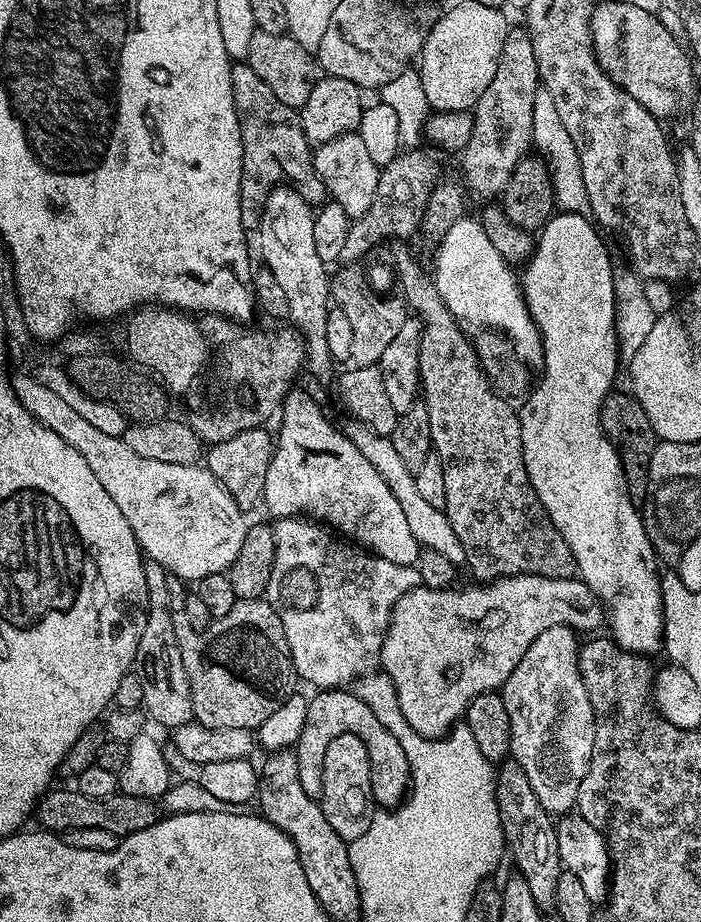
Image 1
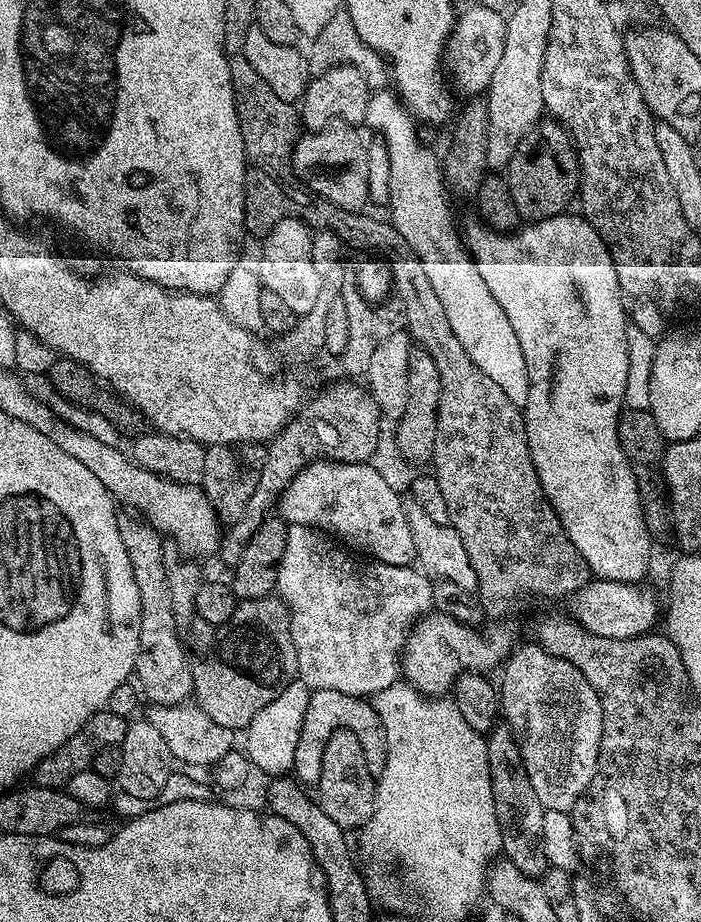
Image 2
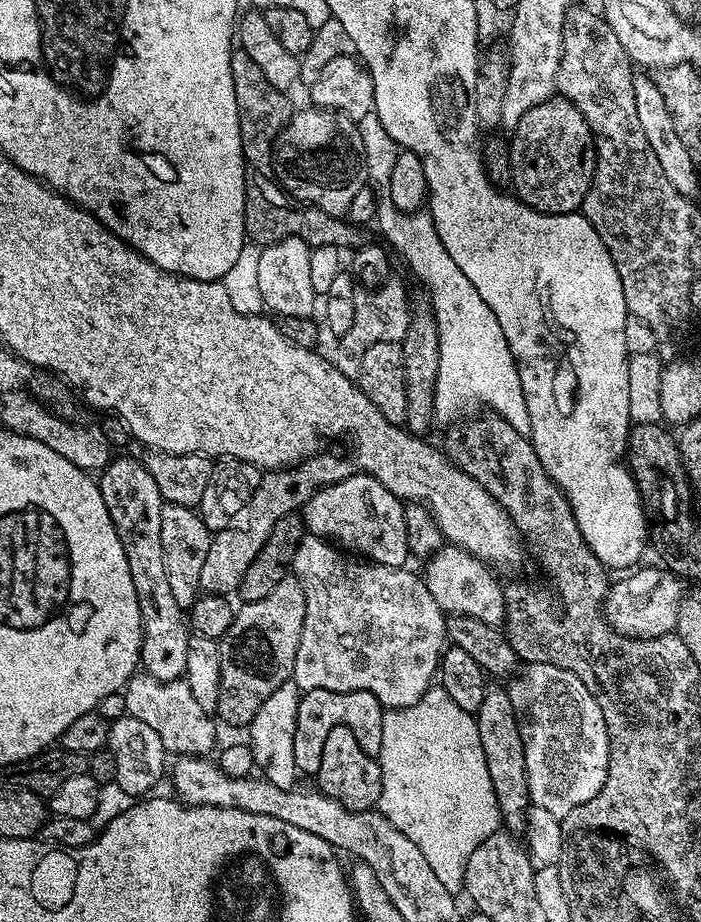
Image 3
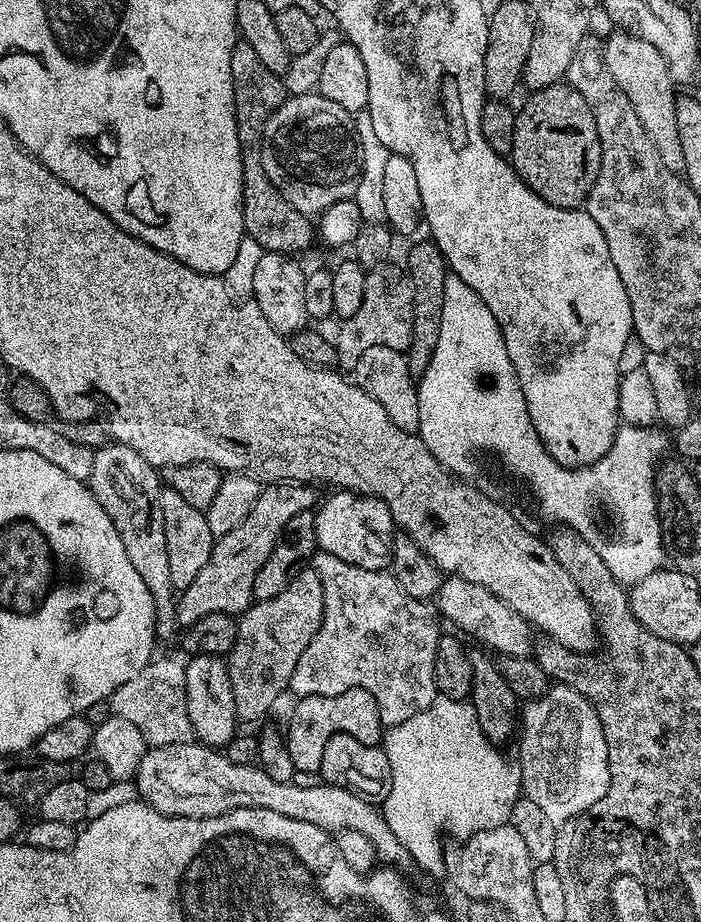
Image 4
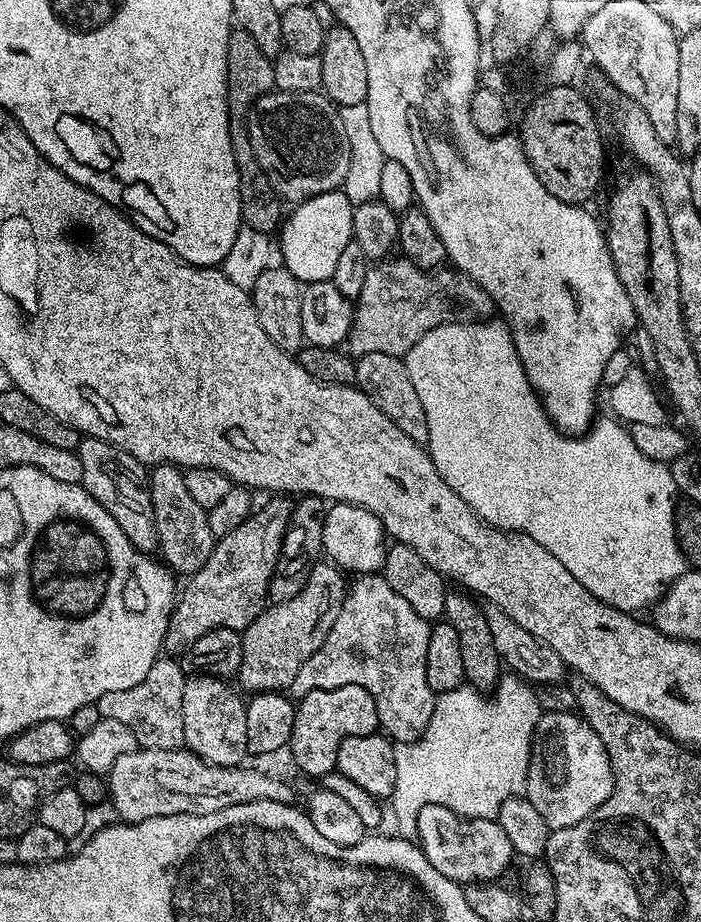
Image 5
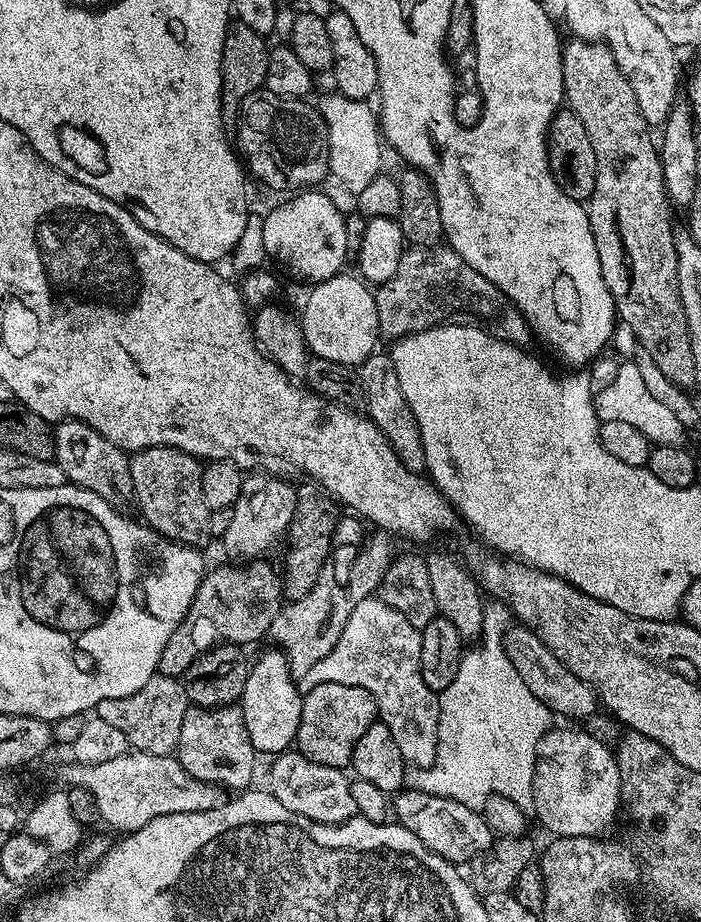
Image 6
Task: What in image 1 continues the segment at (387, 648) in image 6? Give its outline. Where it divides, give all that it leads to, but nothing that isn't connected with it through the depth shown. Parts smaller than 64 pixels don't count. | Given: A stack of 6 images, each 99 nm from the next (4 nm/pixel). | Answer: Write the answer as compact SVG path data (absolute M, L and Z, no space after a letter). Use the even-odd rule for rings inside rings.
M285 516L277 519L272 524L272 529L274 530L274 550L276 553L274 554L274 570L270 570L270 586L266 593L266 599L271 608L278 614L278 618L282 622L282 630L286 630L286 642L290 646L290 658L297 677L301 681L305 680L306 683L313 684L313 689L316 690L343 689L345 686L351 685L357 676L365 675L379 665L380 647L384 645L394 606L398 602L398 598L402 598L402 594L406 594L412 588L421 587L419 570L416 566L410 564L386 562L386 558L373 556L364 550L357 550L351 543L333 535L327 527L321 526L308 518Z

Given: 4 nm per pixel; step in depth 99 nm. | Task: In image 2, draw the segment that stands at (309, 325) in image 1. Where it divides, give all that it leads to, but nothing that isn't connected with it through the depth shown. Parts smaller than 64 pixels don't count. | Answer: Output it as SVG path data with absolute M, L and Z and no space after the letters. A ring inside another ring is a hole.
M292 216L280 220L267 236L263 237L264 253L258 259L260 269L260 281L265 289L274 294L279 294L286 306L290 306L299 317L305 316L310 310L314 310L314 302L318 302L318 294L322 287L322 273L314 266L312 261L312 237L313 229L309 228L303 220L296 220Z

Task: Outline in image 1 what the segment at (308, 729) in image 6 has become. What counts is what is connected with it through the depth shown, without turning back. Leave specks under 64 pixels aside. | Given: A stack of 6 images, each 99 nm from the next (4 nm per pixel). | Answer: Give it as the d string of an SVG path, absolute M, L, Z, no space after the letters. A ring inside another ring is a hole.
M320 690L315 695L308 700L306 724L294 747L298 758L298 782L302 782L302 790L306 790L310 798L319 800L326 746L330 746L338 734L358 734L358 738L366 742L366 750L370 754L372 796L381 809L395 809L405 799L410 787L406 754L402 746L398 746L398 738L394 738L394 734L390 734L390 730L378 722L374 710L370 710L370 706L366 706L366 702L362 702L362 698L358 698L351 690Z

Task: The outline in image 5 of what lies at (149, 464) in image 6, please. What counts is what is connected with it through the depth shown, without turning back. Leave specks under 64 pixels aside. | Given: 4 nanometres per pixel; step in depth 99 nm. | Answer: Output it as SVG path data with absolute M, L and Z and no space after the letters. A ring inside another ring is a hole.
M175 464L155 465L148 476L148 486L152 494L156 533L160 539L159 555L173 573L190 578L206 566L217 543L218 537L210 530L208 509L194 502L194 497L186 491L184 472Z

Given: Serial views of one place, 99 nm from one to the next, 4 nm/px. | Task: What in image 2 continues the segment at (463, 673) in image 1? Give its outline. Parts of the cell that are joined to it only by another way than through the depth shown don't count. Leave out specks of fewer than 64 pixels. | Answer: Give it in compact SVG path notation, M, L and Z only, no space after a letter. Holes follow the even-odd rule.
M599 578L589 579L586 586L582 586L577 592L573 592L570 597L572 609L570 615L577 620L590 634L598 634L598 638L614 638L615 640L634 640L638 636L647 636L653 631L652 628L658 624L658 617L662 608L656 605L656 596L648 588L643 588L643 583L637 582L627 584L626 582L614 582L613 580L601 580ZM433 611L421 616L408 634L402 653L402 676L417 691L433 698L451 693L452 686L464 672L491 673L491 668L499 669L512 655L512 636L504 628L488 628L485 632L479 627L464 624L462 621Z

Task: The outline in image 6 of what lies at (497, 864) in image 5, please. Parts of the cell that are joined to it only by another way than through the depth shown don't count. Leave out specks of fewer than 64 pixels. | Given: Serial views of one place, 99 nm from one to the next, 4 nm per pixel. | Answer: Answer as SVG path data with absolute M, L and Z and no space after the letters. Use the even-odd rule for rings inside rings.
M414 787L395 793L395 819L406 830L410 830L434 854L443 860L449 860L457 866L467 865L479 852L491 848L494 834L488 829L488 823L477 809L462 806L445 796L435 796L429 792L420 792Z

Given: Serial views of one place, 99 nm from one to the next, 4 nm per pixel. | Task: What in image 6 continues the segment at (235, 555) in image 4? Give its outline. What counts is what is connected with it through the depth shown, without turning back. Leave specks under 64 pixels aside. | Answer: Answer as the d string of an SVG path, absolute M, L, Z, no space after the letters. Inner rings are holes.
M248 566L245 572L235 572L232 568L216 568L213 570L205 571L204 581L198 586L198 594L194 594L194 602L190 606L190 610L186 610L186 618L174 630L174 634L170 634L170 642L166 642L166 647L162 649L162 658L158 658L158 666L156 667L157 673L161 676L174 676L177 678L183 677L187 668L196 661L202 652L209 652L210 649L215 648L218 644L238 644L241 646L249 646L255 640L265 639L268 636L270 626L274 622L274 618L278 618L280 609L282 607L282 580L272 568L256 568L260 566Z

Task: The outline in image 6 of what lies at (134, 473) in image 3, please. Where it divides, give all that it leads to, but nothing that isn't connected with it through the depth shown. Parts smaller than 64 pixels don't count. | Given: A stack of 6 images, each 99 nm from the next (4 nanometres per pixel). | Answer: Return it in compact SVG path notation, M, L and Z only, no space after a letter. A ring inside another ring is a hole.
M81 420L59 421L54 428L54 459L56 465L67 474L69 484L98 494L114 508L124 510L127 504L133 503L134 482L130 478L129 453L102 438L102 434L90 425Z

